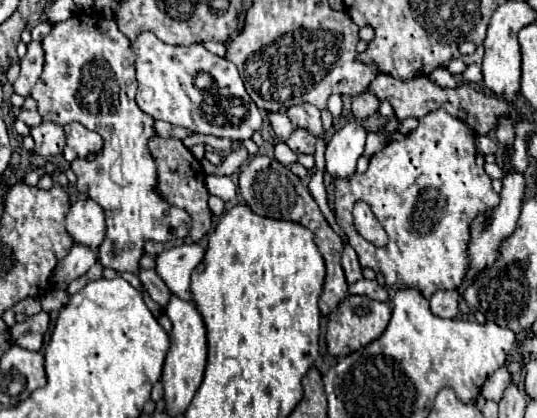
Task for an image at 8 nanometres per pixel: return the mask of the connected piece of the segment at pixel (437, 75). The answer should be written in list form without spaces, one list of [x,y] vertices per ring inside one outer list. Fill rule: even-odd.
[[[435,68],[427,78],[433,80],[433,82],[435,82],[437,86],[441,86],[441,88],[455,88],[455,86],[457,86],[457,80],[449,74],[447,68]]]

